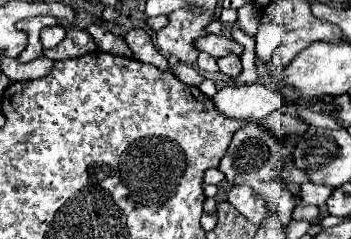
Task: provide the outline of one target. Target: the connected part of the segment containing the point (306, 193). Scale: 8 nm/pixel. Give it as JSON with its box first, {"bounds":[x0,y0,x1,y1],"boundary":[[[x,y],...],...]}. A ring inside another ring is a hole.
{"bounds":[296,182,333,207],"boundary":[[[312,182],[302,184],[300,193],[296,195],[296,206],[312,205],[321,207],[326,204],[327,199],[332,194],[333,190],[323,185],[317,185]]]}

